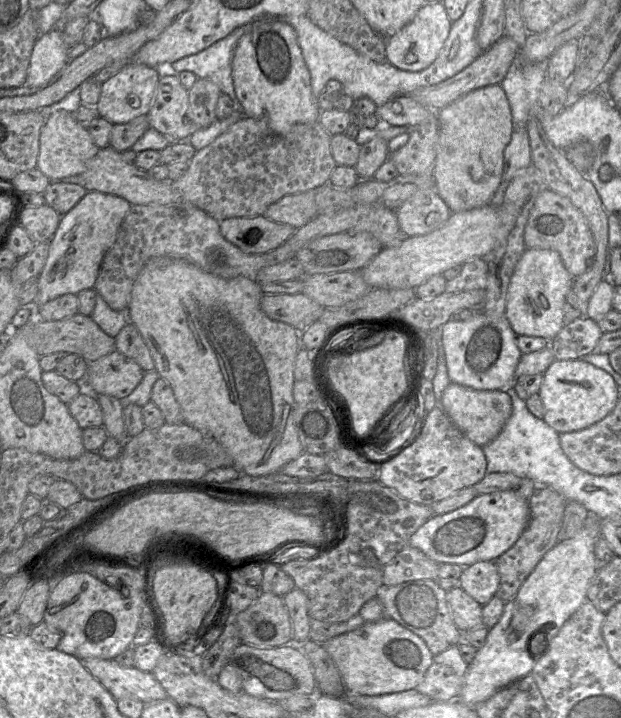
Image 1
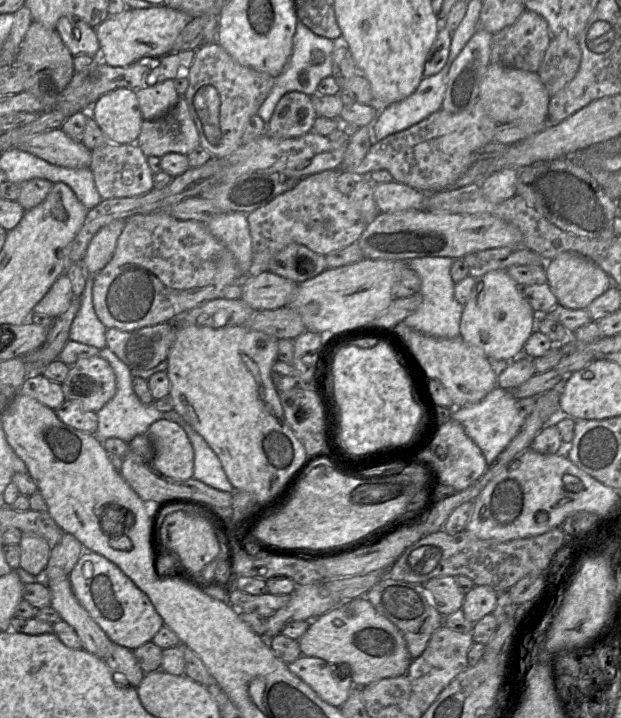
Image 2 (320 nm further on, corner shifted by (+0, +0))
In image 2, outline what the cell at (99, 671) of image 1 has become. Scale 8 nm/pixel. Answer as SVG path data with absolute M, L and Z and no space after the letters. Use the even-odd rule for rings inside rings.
M61 577L57 579L53 579L51 581L45 582L48 585L51 592L51 607L55 609L61 619L71 625L76 633L78 634L81 643L82 649L87 652L104 659L109 655L109 652L112 650L113 643L106 633L101 629L101 627L93 620L87 610L79 603L77 598L75 597L71 583L68 577Z

